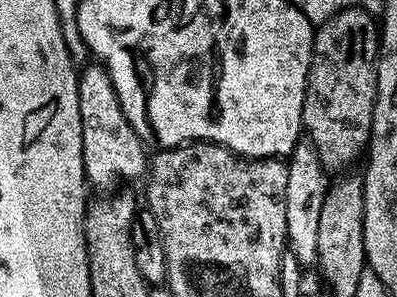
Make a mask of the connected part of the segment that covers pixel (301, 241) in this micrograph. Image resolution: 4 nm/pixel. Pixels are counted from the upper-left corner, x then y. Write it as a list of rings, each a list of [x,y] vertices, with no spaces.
[[[307,140],[297,142],[286,161],[286,246],[297,258],[300,267],[315,267],[318,263],[318,224],[321,221],[322,204],[328,195],[330,174],[324,169],[322,160],[318,160],[316,149]]]

